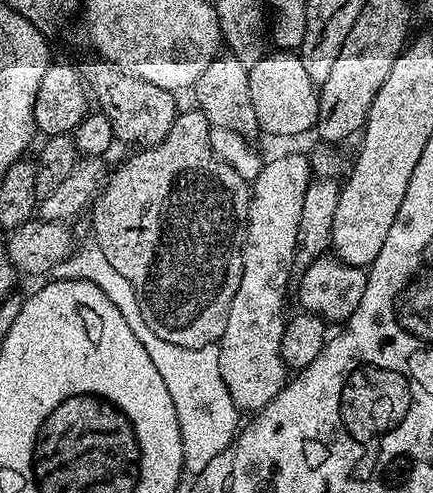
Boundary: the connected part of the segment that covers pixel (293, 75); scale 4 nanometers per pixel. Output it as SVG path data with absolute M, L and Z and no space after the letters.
M269 52L249 66L248 73L252 106L263 136L294 137L315 126L319 115L319 94L295 52Z

